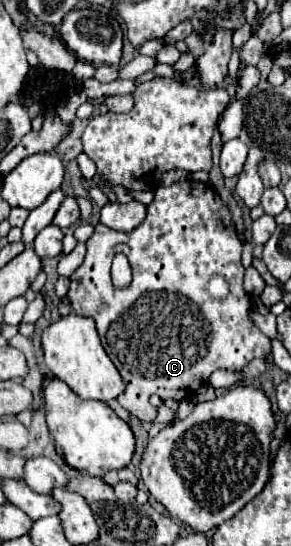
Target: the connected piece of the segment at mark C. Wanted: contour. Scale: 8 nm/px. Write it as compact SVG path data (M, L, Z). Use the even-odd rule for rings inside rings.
M186 179L170 187L158 187L154 201L148 205L146 219L136 229L124 233L98 225L94 235L86 241L86 247L88 251L84 263L70 277L68 297L74 313L92 317L96 321L102 347L126 383L126 391L118 397L118 403L128 409L130 415L138 417L140 421L152 421L154 407L146 405L152 395L182 401L192 397L198 387L206 385L208 377L216 369L236 371L256 357L268 357L270 339L262 335L252 321L252 301L250 295L246 299L246 291L242 287L242 241L238 239L228 205L208 183ZM118 253L124 253L132 267L132 283L124 289L116 289L110 279L112 259ZM214 273L222 273L230 283L230 295L222 301L212 299L204 287Z

